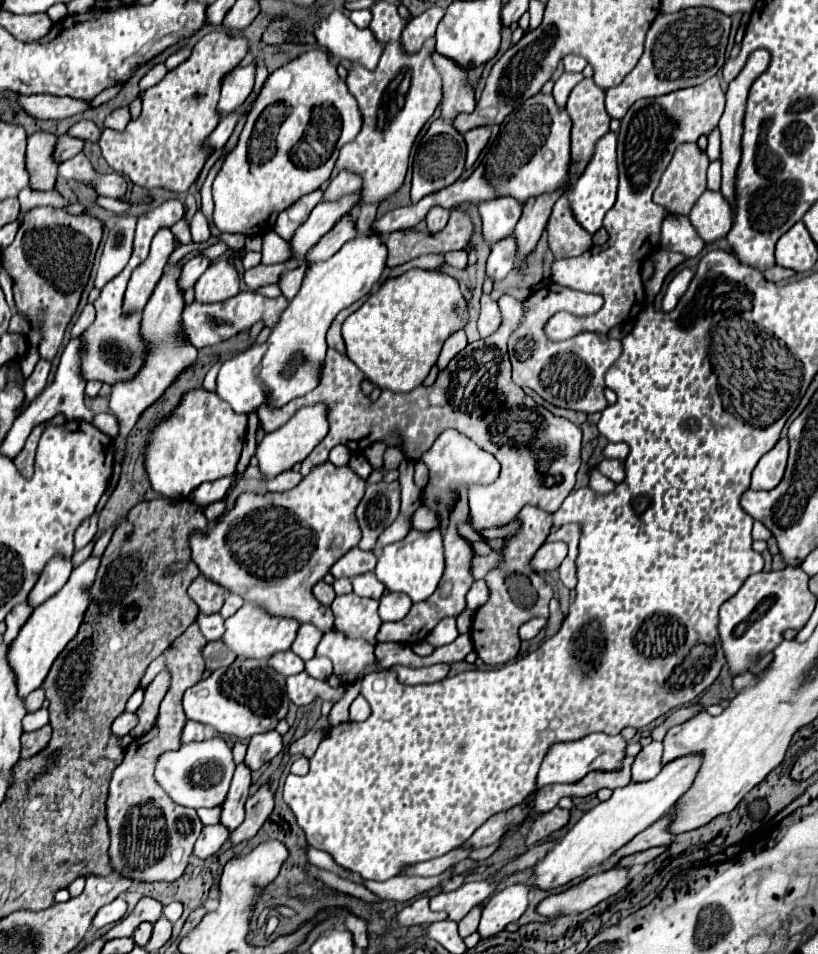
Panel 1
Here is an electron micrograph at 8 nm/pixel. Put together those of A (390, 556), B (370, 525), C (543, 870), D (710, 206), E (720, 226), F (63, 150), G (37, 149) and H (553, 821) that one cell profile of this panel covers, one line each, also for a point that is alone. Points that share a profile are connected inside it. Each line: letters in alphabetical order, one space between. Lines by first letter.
A
B
C
D E
F
G
H

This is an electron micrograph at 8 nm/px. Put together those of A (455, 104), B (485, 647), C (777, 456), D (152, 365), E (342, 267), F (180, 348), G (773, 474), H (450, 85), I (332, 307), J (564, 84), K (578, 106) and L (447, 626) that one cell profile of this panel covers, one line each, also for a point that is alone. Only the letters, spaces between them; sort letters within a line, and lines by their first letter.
A H
B
C G
D F
E I
J
K
L

